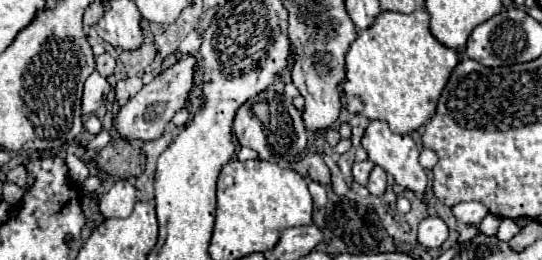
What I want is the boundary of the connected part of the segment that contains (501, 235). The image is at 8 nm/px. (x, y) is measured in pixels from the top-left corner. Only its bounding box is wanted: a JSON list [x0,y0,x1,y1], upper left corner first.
[497,219,519,241]

